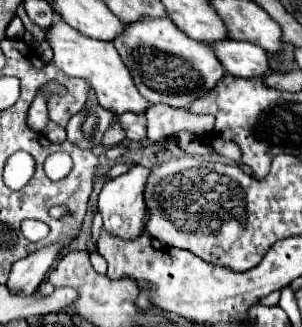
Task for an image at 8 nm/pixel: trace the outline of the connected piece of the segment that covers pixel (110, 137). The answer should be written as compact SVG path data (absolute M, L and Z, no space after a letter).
M113 123L113 127L105 133L101 147L93 147L93 153L95 153L95 155L101 155L107 147L113 147L113 145L121 143L123 139L125 139L125 131L123 131L123 127L121 127L119 123Z

